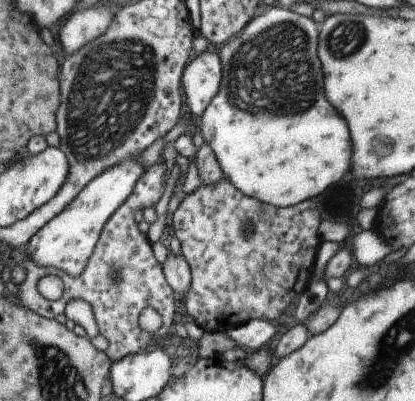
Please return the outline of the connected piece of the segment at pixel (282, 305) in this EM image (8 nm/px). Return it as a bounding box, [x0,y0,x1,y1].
[173,178,323,332]

